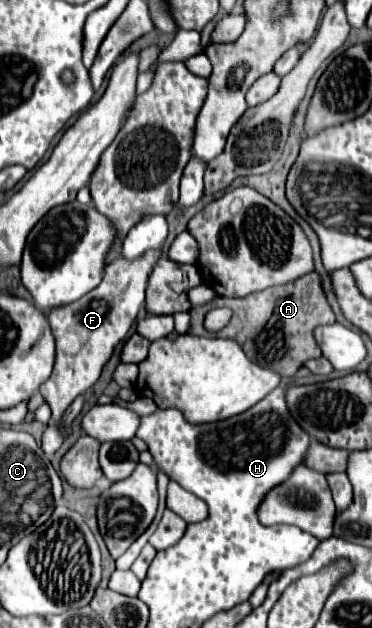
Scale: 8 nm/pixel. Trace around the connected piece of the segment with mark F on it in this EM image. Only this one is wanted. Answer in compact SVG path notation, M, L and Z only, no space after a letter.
M153 251L137 261L125 261L123 257L119 257L109 265L109 269L105 269L103 281L93 291L89 291L79 301L53 309L49 313L49 325L53 329L57 345L57 359L51 377L41 385L41 395L51 407L49 425L57 425L63 439L71 437L73 433L71 425L63 425L65 409L77 395L85 393L89 387L95 385L103 367L111 359L115 345L125 339L127 331L135 323L139 307L145 301L147 277L157 257L159 255Z

